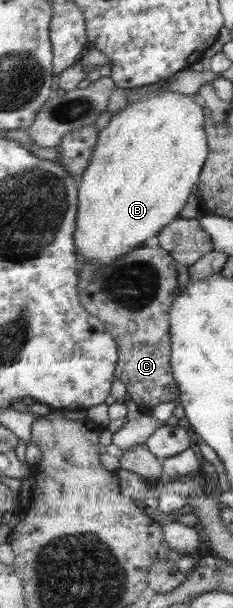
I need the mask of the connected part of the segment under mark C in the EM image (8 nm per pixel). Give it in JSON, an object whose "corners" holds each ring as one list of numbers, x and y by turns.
{"corners":[[153,244,136,248,111,264,94,266,87,262,79,267,82,305,99,318,117,340,119,360,115,379,127,387,129,400,151,410,179,396,171,366,174,348,170,322,170,310,179,296,179,282,175,280,175,268,171,268,177,266,177,260,169,253]]}

